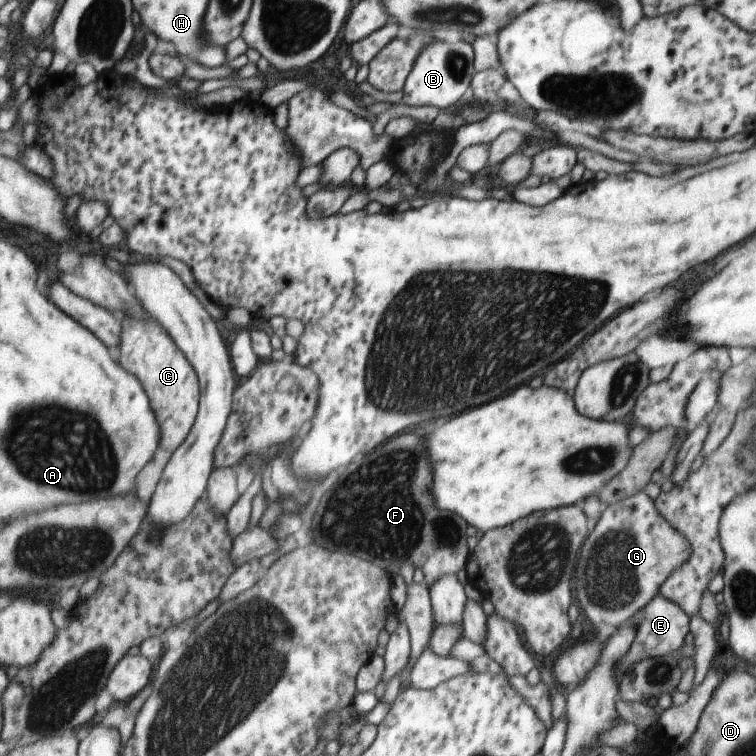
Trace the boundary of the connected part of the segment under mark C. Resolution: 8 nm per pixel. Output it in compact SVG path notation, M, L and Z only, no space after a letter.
M150 315L144 320L126 316L122 319L122 325L120 360L126 364L128 372L134 370L136 378L150 396L150 406L162 430L160 446L168 452L174 452L191 434L200 414L201 386L198 386L197 371L181 348L176 348L176 341L169 331Z

